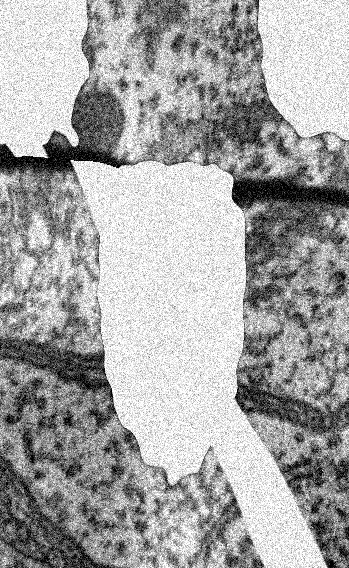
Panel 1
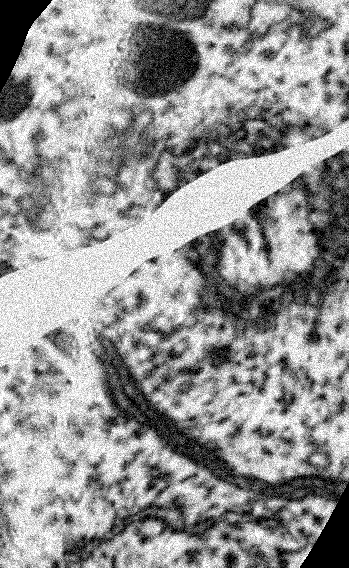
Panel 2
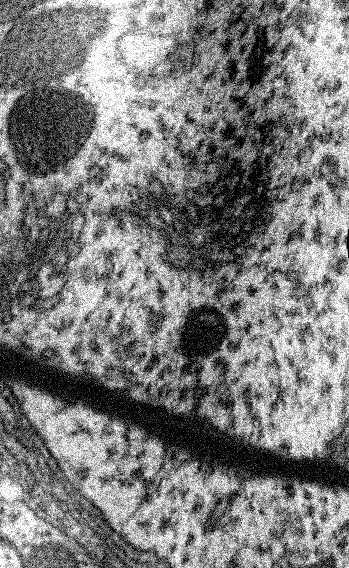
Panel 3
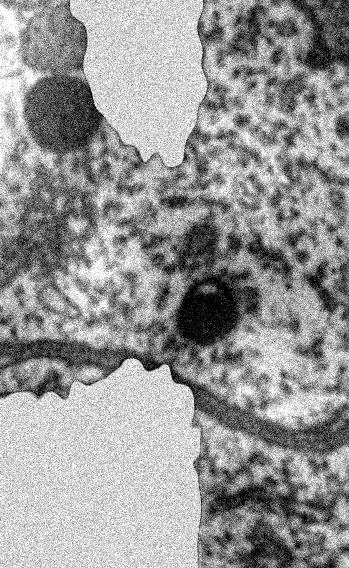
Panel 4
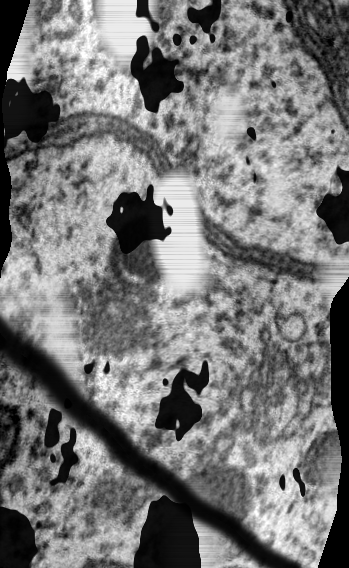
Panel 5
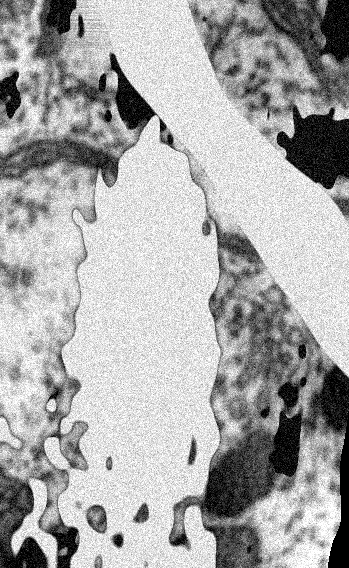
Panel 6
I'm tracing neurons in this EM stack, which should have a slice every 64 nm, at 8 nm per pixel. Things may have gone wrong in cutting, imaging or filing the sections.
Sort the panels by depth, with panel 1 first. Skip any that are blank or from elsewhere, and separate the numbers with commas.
1, 2, 3, 4, 5, 6

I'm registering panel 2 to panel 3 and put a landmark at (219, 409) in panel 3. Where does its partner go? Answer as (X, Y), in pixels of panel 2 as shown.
(189, 415)

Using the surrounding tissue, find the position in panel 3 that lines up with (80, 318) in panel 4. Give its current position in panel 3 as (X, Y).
(51, 354)

